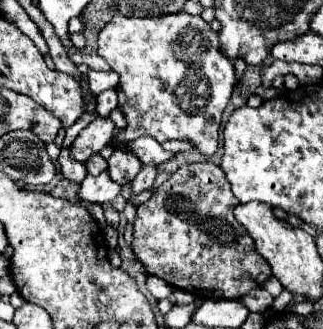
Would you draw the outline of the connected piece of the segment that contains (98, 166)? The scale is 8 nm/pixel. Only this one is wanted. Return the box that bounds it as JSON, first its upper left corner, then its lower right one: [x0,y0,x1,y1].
[85,154,107,174]

